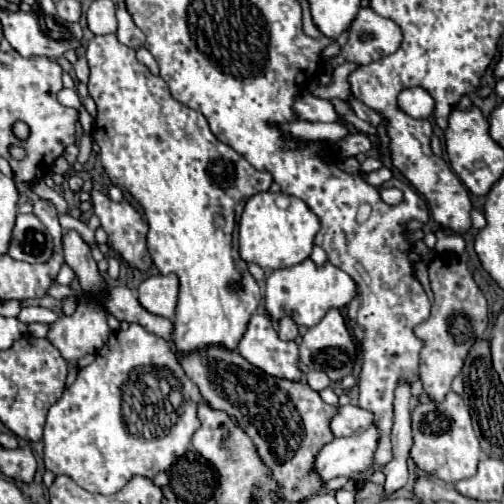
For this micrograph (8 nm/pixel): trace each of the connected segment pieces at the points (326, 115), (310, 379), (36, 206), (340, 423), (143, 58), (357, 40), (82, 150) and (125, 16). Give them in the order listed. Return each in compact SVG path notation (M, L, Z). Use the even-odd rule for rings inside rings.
M309 91L301 93L297 97L293 109L299 115L299 119L305 119L305 121L323 121L325 123L325 121L337 121L339 119L331 101L319 99Z
M309 371L307 373L307 383L315 389L315 391L321 391L325 387L329 387L329 377L323 373L323 371Z
M37 199L33 203L33 213L43 221L43 225L47 227L47 231L53 235L53 243L55 243L55 251L61 249L61 237L63 237L63 229L57 221L57 209L53 203Z
M345 405L337 409L337 415L331 421L331 431L335 437L353 435L357 429L367 429L373 423L373 413L365 411L359 405Z
M145 47L139 48L136 51L136 57L141 63L143 63L149 69L149 71L153 75L159 75L158 65L148 49L146 49Z
M359 9L357 23L351 25L351 33L347 43L341 47L339 55L329 59L331 67L341 63L355 63L355 65L369 65L381 57L395 53L401 45L401 29L391 19L377 15L373 9ZM361 35L371 35L369 41L361 41Z
M83 131L81 141L79 141L79 157L77 157L77 161L79 163L85 163L89 155L91 155L91 133Z
M125 5L117 7L117 39L122 44L126 45L132 39L145 39L143 31L133 23L133 17L129 15L129 11L125 9Z

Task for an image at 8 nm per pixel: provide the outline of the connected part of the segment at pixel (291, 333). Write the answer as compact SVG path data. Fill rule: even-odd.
M285 317L285 319L279 323L279 337L281 337L283 341L293 341L297 335L299 335L299 333L297 333L295 321L293 321L291 317Z

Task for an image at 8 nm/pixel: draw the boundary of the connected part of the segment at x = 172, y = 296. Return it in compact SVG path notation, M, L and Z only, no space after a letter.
M175 273L169 275L151 275L139 285L139 303L161 317L175 319L179 279Z

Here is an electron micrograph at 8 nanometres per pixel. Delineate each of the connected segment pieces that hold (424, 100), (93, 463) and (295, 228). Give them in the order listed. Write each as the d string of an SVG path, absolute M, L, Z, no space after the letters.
M411 87L411 89L403 89L399 93L399 99L397 99L397 105L403 113L415 117L415 119L427 119L433 109L435 109L435 101L433 97L421 89L421 87Z
M131 323L127 331L115 331L107 339L97 351L95 361L83 367L77 373L75 383L65 389L55 405L51 405L43 433L45 469L55 475L67 475L79 487L101 495L117 493L135 475L151 479L157 473L167 471L171 463L189 449L193 433L201 427L197 417L199 401L201 393L197 385L185 375L169 343L145 331L141 325Z
M257 193L247 201L239 223L239 253L245 261L253 261L263 269L291 267L311 255L313 239L319 229L319 217L307 207L305 201L289 197L289 205L281 209L275 203L275 193Z

